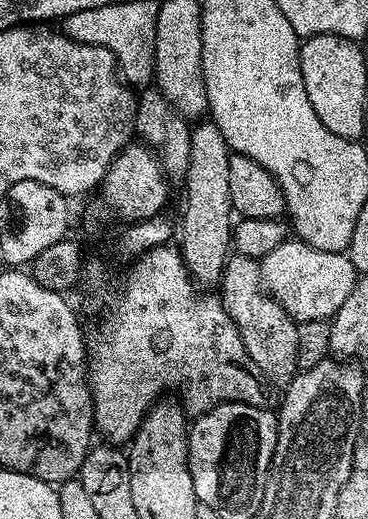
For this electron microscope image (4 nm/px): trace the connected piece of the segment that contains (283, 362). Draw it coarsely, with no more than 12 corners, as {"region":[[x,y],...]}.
{"region":[[231,255],[220,295],[248,358],[276,386],[300,371],[298,324],[261,263]]}

